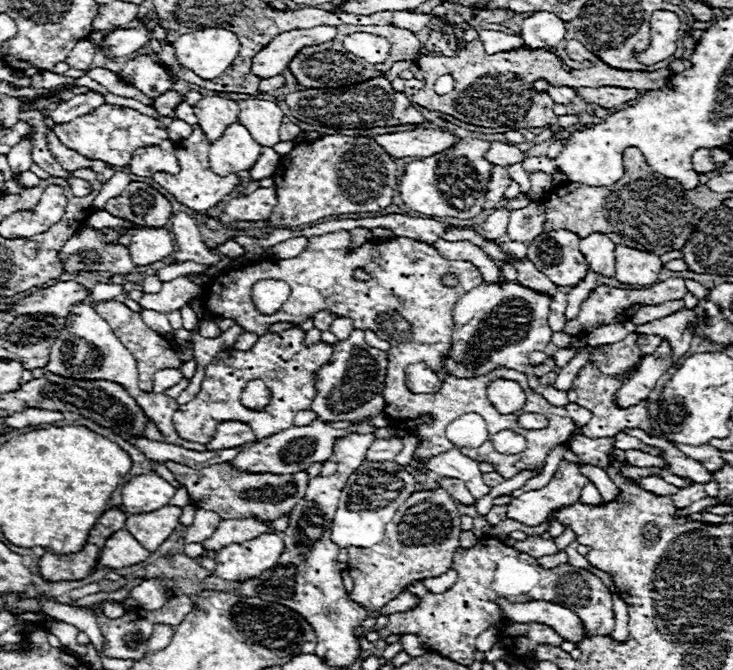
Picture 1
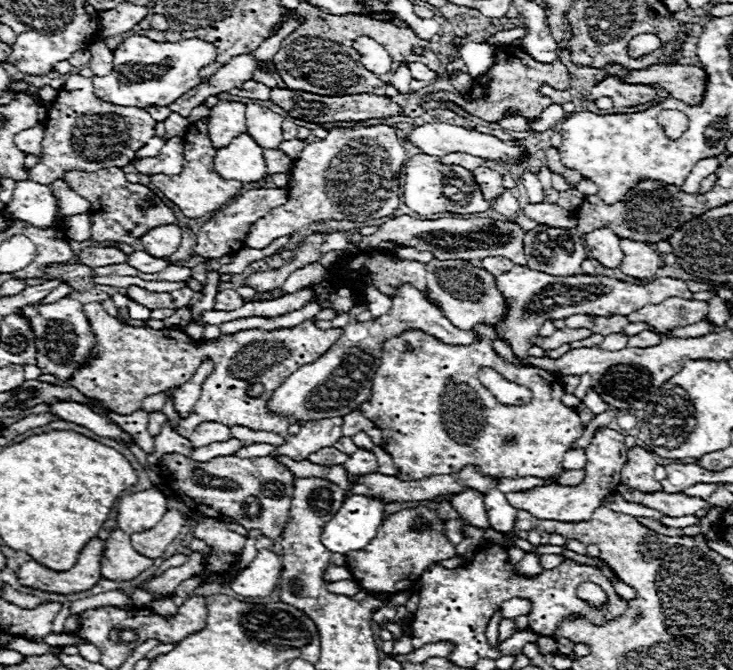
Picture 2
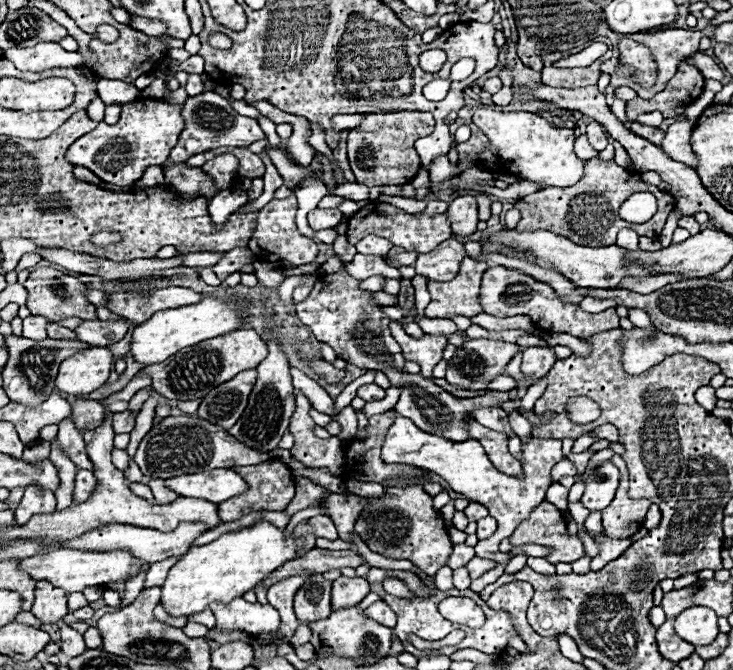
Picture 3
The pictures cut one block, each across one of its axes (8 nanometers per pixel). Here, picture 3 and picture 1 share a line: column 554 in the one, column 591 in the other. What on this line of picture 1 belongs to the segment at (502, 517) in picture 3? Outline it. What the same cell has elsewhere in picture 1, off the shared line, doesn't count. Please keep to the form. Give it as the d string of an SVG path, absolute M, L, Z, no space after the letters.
M578 434L572 438L568 448L580 458L580 462L606 468L610 464L610 450L614 448L614 440L612 438L590 440L584 434Z

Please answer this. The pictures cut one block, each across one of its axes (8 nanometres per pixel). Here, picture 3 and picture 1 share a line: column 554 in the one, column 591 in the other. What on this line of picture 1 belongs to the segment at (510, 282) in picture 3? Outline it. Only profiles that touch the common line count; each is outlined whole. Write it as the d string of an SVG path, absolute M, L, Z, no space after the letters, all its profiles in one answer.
M670 278L666 282L658 282L658 284L652 284L650 288L642 288L642 290L622 290L622 288L610 288L610 286L598 286L588 300L584 300L582 304L582 310L579 313L579 323L574 320L568 320L562 328L564 334L588 334L604 324L616 324L616 322L626 322L634 316L634 312L640 308L640 306L650 306L650 304L662 304L666 300L680 300L684 298L686 294L686 286L684 286L684 280L682 278Z

